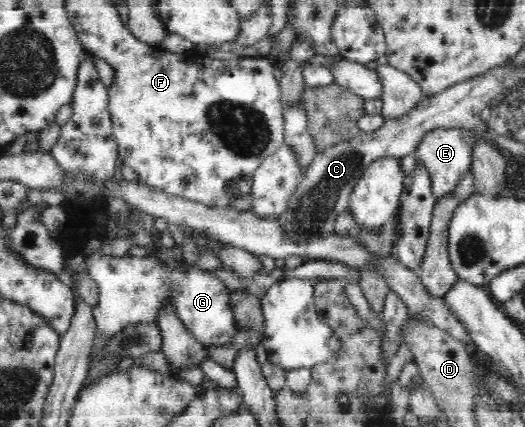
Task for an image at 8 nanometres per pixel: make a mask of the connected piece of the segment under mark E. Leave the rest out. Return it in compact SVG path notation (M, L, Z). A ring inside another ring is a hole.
M442 127L428 131L422 141L418 143L414 155L418 162L422 162L422 165L426 166L431 177L432 193L437 200L450 195L456 189L456 185L460 185L460 179L473 166L471 145L470 130Z

